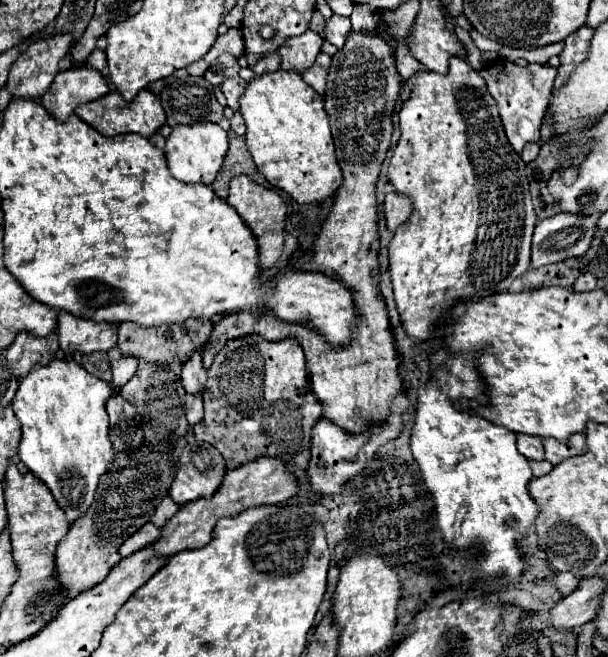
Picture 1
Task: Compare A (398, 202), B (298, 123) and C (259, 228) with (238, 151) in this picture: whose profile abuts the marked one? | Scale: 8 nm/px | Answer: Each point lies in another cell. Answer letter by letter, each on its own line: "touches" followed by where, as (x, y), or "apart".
A: apart
B: touches (254, 161)
C: touches (245, 175)

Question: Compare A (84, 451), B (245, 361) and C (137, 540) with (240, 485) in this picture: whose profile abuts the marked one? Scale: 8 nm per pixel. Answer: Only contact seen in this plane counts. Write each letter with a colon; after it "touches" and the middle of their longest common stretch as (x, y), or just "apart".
A: apart
B: touches (257, 458)
C: touches (158, 537)

